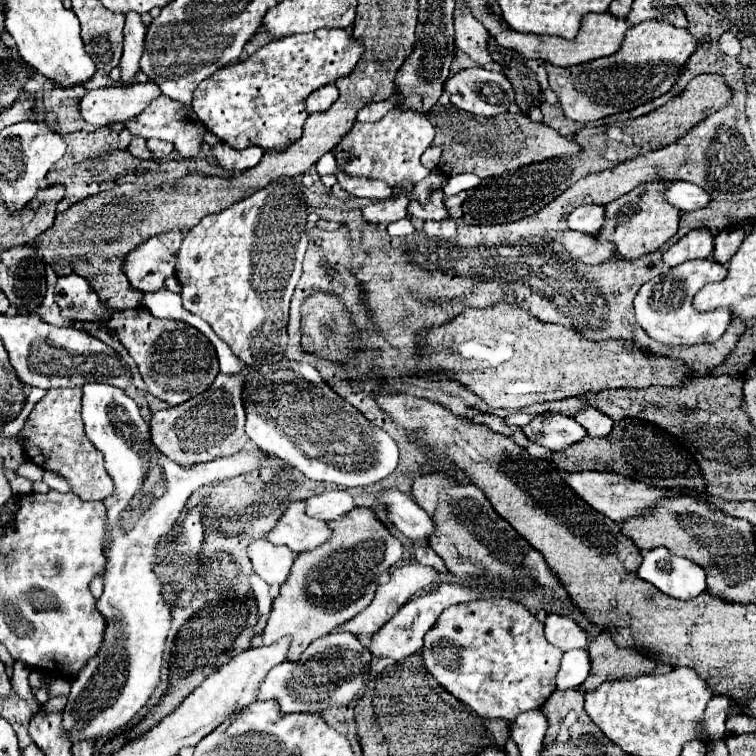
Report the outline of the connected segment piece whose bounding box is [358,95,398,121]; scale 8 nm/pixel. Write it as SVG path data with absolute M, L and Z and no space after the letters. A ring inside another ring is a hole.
M394 95L392 99L386 99L386 101L368 103L368 105L364 105L358 111L358 121L376 121L376 119L382 119L382 115L386 115L396 103L398 103L398 95Z

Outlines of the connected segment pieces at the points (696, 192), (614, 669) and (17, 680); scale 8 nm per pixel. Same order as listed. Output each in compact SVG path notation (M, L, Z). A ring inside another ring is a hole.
M672 181L664 189L664 199L678 211L696 211L710 203L710 195L694 183Z
M602 631L588 647L592 671L588 679L578 687L580 691L594 691L604 681L610 679L632 679L650 673L670 673L670 665L660 665L652 659L646 659L634 649L620 649L612 643L608 631Z
M16 661L14 667L12 667L12 689L20 695L20 699L36 705L36 697L34 697L30 685L28 685L28 673L30 673L30 667Z

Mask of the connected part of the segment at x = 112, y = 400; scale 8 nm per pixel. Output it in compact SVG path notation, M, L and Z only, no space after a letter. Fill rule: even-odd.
M86 383L82 393L81 415L86 435L104 453L104 465L116 489L104 499L110 523L110 543L104 551L108 559L104 593L96 603L108 627L102 649L72 681L72 691L62 711L62 727L68 731L72 743L84 739L96 741L124 731L160 685L162 653L170 629L170 605L164 601L160 581L152 573L158 539L168 533L170 525L184 509L186 499L202 485L254 473L266 465L266 453L250 447L236 455L218 457L184 469L150 445L148 425L134 399L124 391L104 383Z

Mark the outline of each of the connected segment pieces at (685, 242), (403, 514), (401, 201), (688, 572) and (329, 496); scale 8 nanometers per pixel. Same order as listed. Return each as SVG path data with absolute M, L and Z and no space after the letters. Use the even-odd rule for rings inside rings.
M690 231L678 243L674 243L668 251L664 251L664 265L676 267L684 261L692 259L708 259L714 249L714 237L710 231Z
M386 489L380 495L380 503L386 505L390 523L394 523L394 527L414 543L424 545L436 531L436 523L432 523L432 517L398 489Z
M388 197L384 201L374 201L362 209L364 221L366 223L376 223L376 225L388 225L394 221L404 219L408 207L406 197Z
M666 547L644 553L638 577L674 599L694 599L706 591L704 569L690 559L672 555Z
M330 491L310 497L308 501L308 515L322 519L322 521L336 521L342 515L348 515L352 509L356 509L354 499L348 491Z

